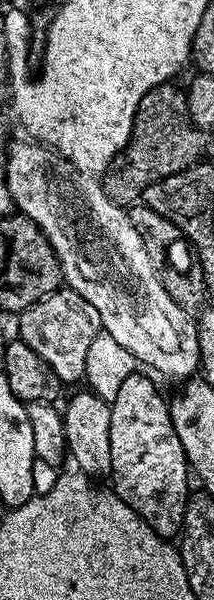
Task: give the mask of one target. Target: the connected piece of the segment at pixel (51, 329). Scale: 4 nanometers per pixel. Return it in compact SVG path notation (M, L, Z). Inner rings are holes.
M60 288L23 311L18 315L17 322L18 337L29 344L29 348L33 348L33 352L49 364L49 368L53 368L60 383L80 381L84 377L89 346L101 331L101 316L97 316L97 308L93 308L89 300L77 292Z

